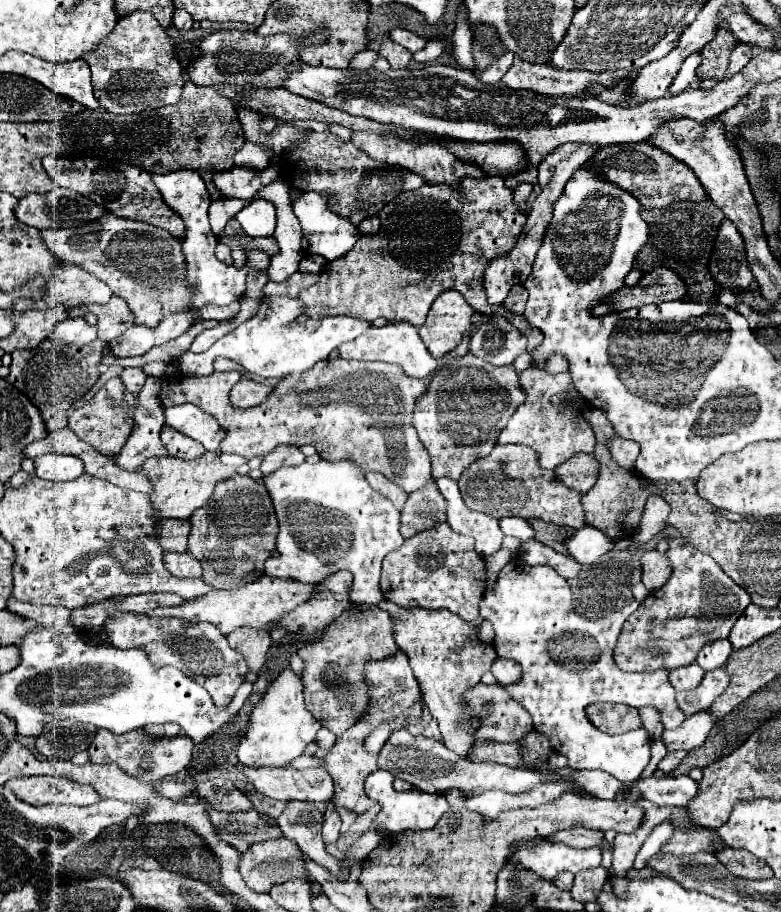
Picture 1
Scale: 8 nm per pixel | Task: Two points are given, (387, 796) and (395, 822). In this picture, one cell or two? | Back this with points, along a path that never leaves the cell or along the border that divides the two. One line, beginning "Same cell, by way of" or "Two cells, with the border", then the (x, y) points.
Same cell, by way of (390, 809)

